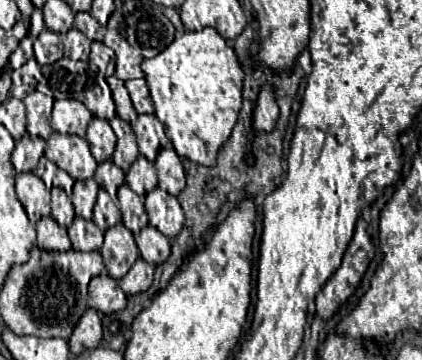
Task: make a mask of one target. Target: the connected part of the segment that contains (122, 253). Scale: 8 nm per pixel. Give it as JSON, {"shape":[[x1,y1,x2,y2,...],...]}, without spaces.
{"shape":[[123,223,109,227,105,231,105,243,101,247,101,255,107,273,113,279,121,279,139,257,139,249,133,239,133,233]]}

